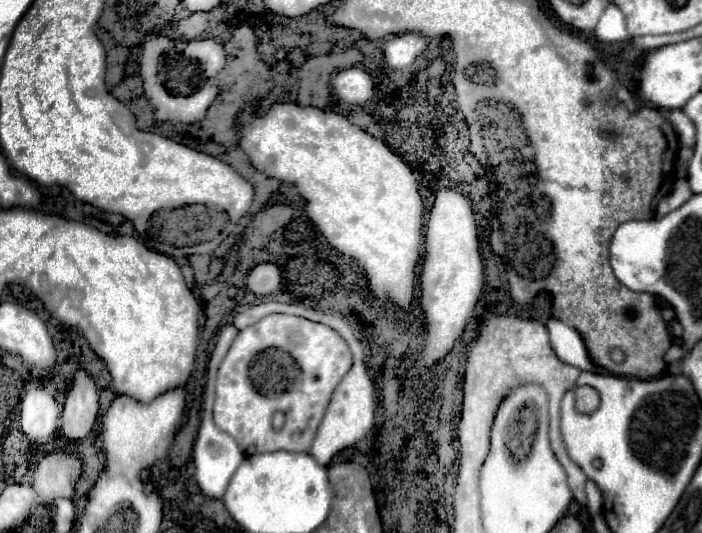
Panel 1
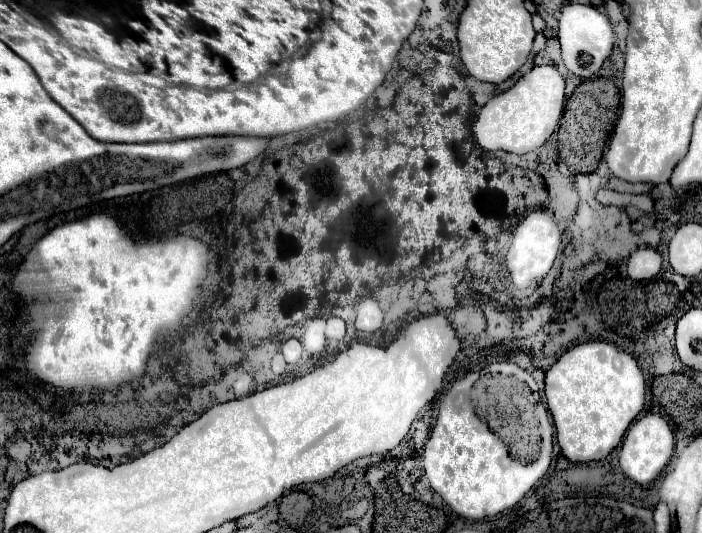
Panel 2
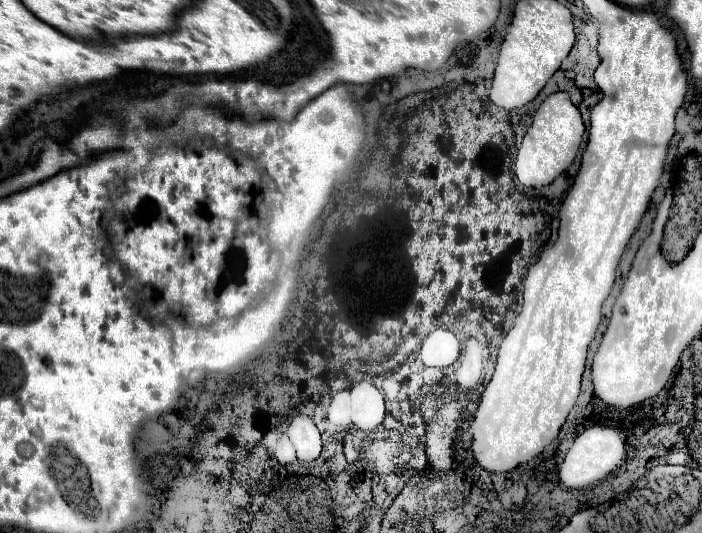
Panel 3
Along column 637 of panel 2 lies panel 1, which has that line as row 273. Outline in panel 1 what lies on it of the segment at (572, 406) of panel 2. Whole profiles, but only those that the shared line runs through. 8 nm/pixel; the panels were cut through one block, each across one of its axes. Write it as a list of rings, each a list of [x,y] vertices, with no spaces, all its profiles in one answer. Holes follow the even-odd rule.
[[[274,104],[274,106],[268,110],[268,114],[264,114],[264,116],[258,116],[258,108],[254,108],[254,110],[246,110],[246,112],[244,112],[244,116],[240,118],[240,124],[242,124],[242,130],[240,130],[240,132],[242,132],[240,146],[242,146],[242,150],[248,154],[248,158],[252,160],[252,164],[254,164],[260,172],[266,172],[266,174],[270,174],[270,176],[274,176],[274,178],[280,178],[280,180],[286,182],[286,184],[294,184],[296,190],[298,190],[298,194],[300,194],[300,198],[306,200],[308,218],[318,226],[318,230],[324,234],[324,238],[328,240],[328,244],[330,244],[332,248],[340,250],[342,254],[352,256],[352,258],[358,262],[358,266],[360,266],[362,272],[364,272],[362,278],[364,278],[364,282],[366,282],[368,292],[370,292],[384,308],[388,308],[388,310],[396,310],[396,308],[398,308],[400,312],[410,314],[410,312],[416,308],[416,304],[418,304],[418,300],[416,300],[416,264],[420,262],[422,220],[424,220],[424,204],[422,204],[420,188],[418,188],[418,182],[416,182],[414,174],[410,172],[410,168],[408,168],[382,140],[378,140],[378,138],[370,136],[368,132],[360,130],[358,126],[350,124],[344,116],[334,114],[334,112],[324,112],[324,110],[318,110],[318,108],[314,108],[314,106],[300,108],[300,106],[296,106],[296,104],[286,104],[286,106],[284,106],[284,122],[280,122],[280,118],[278,118],[278,104]]]

